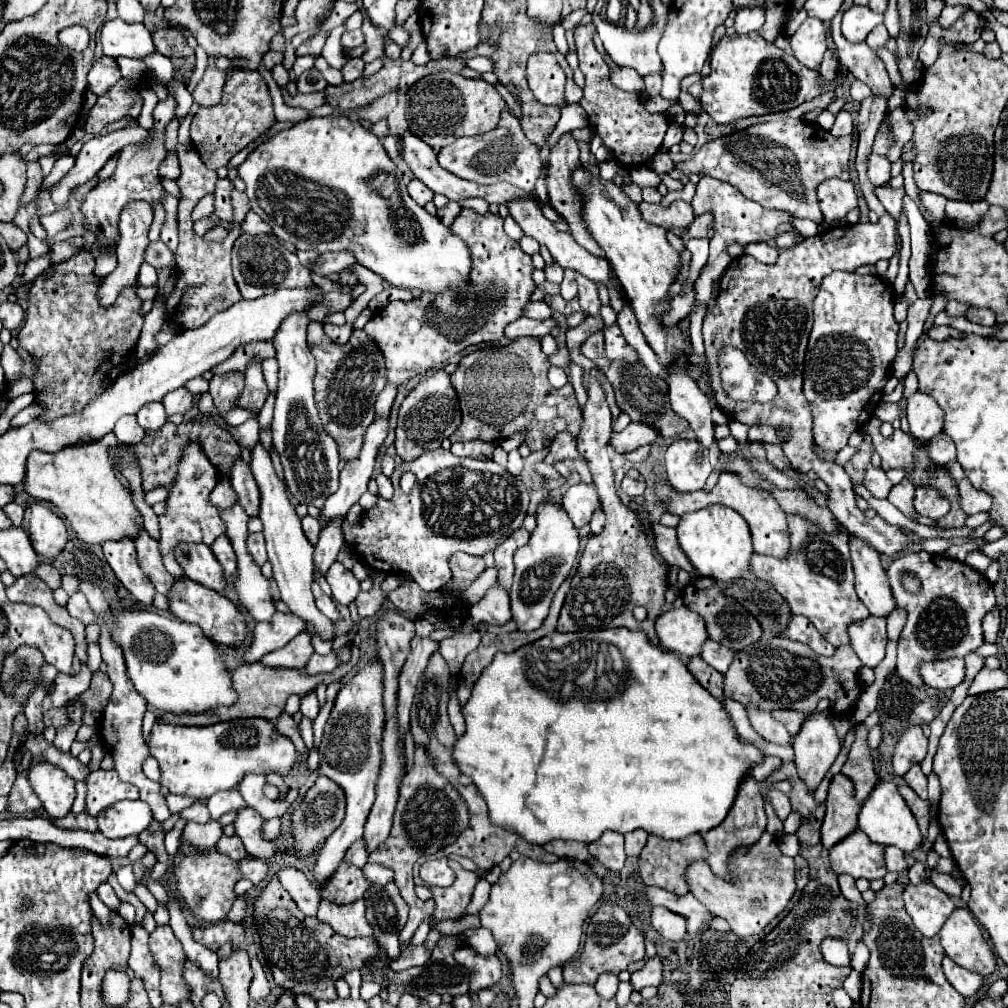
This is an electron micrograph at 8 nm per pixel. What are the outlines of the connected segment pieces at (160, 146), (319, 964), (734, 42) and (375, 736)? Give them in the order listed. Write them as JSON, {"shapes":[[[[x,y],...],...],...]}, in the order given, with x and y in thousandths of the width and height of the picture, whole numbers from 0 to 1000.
{"shapes":[[[[168,91],[164,99],[158,99],[154,109],[152,109],[152,127],[148,129],[148,137],[144,141],[138,143],[128,143],[120,149],[118,161],[114,171],[106,177],[100,179],[84,196],[80,208],[84,212],[84,220],[86,224],[96,230],[96,242],[100,246],[110,246],[114,244],[114,234],[118,230],[116,226],[116,216],[120,212],[120,208],[124,206],[124,202],[128,198],[146,198],[148,202],[152,202],[154,198],[162,196],[162,185],[158,185],[158,163],[160,157],[164,157],[166,147],[164,147],[164,127],[166,123],[174,117],[174,109],[176,109],[176,99],[174,95]]],[[[269,871],[251,893],[251,915],[273,976],[293,986],[305,984],[313,992],[332,992],[332,972],[374,948],[374,935],[370,935],[370,931],[342,931],[330,925],[326,917],[299,907],[275,871]]],[[[751,32],[715,38],[707,46],[703,62],[705,73],[695,77],[695,105],[711,123],[723,123],[739,115],[785,109],[797,101],[807,99],[809,95],[826,91],[830,83],[836,83],[842,77],[842,69],[832,63],[828,79],[818,81],[813,69],[795,65],[793,62],[789,62],[787,56],[763,44]]],[[[372,651],[364,657],[362,663],[356,665],[334,688],[332,700],[328,710],[322,718],[320,732],[316,738],[316,766],[328,772],[332,778],[338,780],[344,792],[344,810],[340,817],[322,833],[320,841],[313,853],[313,877],[318,879],[326,867],[336,859],[342,849],[342,843],[360,829],[362,812],[372,796],[372,778],[376,774],[380,748],[378,748],[378,734],[382,724],[382,702],[380,702],[380,659]]]]}

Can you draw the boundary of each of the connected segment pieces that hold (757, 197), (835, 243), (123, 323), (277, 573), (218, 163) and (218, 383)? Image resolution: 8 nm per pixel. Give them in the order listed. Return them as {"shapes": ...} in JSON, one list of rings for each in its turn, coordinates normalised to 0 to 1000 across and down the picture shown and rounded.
{"shapes":[[[[777,117],[771,121],[749,123],[697,143],[684,159],[672,161],[666,177],[674,179],[676,175],[697,171],[705,177],[727,183],[737,194],[759,206],[781,208],[789,212],[789,216],[803,216],[814,222],[809,188],[820,177],[842,179],[844,141],[844,135],[830,137],[809,121]]],[[[878,212],[872,220],[850,220],[846,224],[826,224],[820,230],[814,230],[807,236],[799,236],[787,246],[779,246],[773,250],[769,262],[755,262],[749,256],[733,254],[725,260],[719,272],[713,278],[713,294],[705,306],[705,312],[697,317],[697,337],[699,351],[706,375],[706,384],[710,388],[711,403],[721,411],[731,411],[735,407],[743,407],[743,401],[725,397],[715,382],[713,373],[713,347],[721,341],[731,343],[741,351],[745,359],[759,359],[759,369],[771,379],[773,393],[763,401],[745,401],[743,419],[767,423],[773,431],[775,444],[785,458],[785,464],[791,468],[807,466],[820,482],[820,502],[826,512],[836,520],[842,530],[854,532],[868,542],[874,550],[886,552],[900,542],[900,532],[894,524],[880,520],[872,511],[861,515],[848,500],[846,482],[842,472],[828,458],[813,456],[807,450],[807,433],[805,433],[805,407],[799,399],[795,387],[797,373],[797,353],[801,345],[801,335],[807,321],[805,302],[811,294],[814,278],[830,268],[848,270],[856,262],[868,262],[870,258],[882,258],[888,250],[888,218]]],[[[88,248],[72,252],[68,258],[51,262],[41,274],[37,274],[27,286],[27,312],[25,319],[17,331],[19,343],[31,349],[37,359],[33,381],[35,381],[35,401],[43,405],[43,411],[37,415],[39,419],[53,419],[61,415],[61,411],[78,411],[84,403],[104,389],[102,377],[110,371],[110,367],[122,361],[136,343],[142,317],[140,312],[142,298],[136,294],[138,278],[132,284],[126,284],[118,290],[114,302],[102,306],[98,302],[98,286],[102,276],[94,274],[94,256]]],[[[255,438],[249,444],[247,464],[249,464],[251,474],[255,478],[255,484],[257,484],[257,494],[259,494],[257,514],[261,518],[265,550],[267,550],[267,558],[271,562],[271,573],[275,575],[275,581],[277,581],[277,587],[279,587],[279,595],[287,601],[287,605],[293,611],[297,611],[299,615],[305,617],[305,623],[311,629],[314,629],[320,635],[330,635],[332,633],[332,619],[316,607],[316,603],[313,601],[313,591],[309,587],[309,579],[311,579],[311,540],[301,530],[299,516],[293,510],[291,500],[287,498],[285,484],[283,484],[281,476],[275,472],[271,458],[269,458],[269,452],[259,438]]],[[[227,69],[219,93],[219,101],[203,107],[199,105],[189,121],[191,147],[197,151],[201,163],[207,169],[215,169],[227,161],[231,153],[241,149],[257,133],[273,123],[271,101],[265,81],[257,69]]],[[[233,367],[233,369],[225,369],[221,373],[211,373],[207,377],[207,391],[209,391],[213,407],[217,411],[227,409],[235,403],[235,397],[241,389],[242,375],[241,370]]]]}

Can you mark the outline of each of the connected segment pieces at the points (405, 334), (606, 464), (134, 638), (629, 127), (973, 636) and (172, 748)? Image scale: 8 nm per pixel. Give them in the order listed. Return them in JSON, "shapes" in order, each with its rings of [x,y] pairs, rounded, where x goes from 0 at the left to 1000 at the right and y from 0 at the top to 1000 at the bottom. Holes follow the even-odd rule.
{"shapes":[[[[459,206],[445,228],[467,248],[467,270],[461,292],[453,296],[445,286],[441,290],[420,290],[408,300],[388,300],[360,325],[382,355],[384,381],[398,383],[434,365],[463,343],[495,339],[501,333],[503,321],[517,315],[533,286],[527,276],[531,268],[527,254],[515,246],[513,238],[507,238],[499,230],[499,216],[495,212],[473,212],[467,206]]],[[[590,367],[586,369],[582,383],[584,397],[578,405],[578,425],[572,435],[574,448],[582,454],[584,466],[588,470],[588,478],[596,496],[596,504],[600,508],[600,524],[596,530],[584,532],[578,550],[574,552],[574,562],[566,573],[566,583],[563,587],[561,599],[555,611],[555,627],[574,627],[574,625],[600,625],[620,621],[624,625],[636,625],[642,629],[646,639],[654,639],[648,613],[656,609],[662,585],[662,560],[652,556],[630,508],[616,500],[610,480],[608,480],[608,464],[604,456],[604,435],[606,435],[606,409],[602,405],[602,397],[596,381],[590,375]],[[638,601],[642,605],[642,613],[632,617],[628,613],[628,603]]],[[[150,605],[118,607],[114,609],[114,617],[108,621],[114,635],[122,643],[128,673],[132,675],[136,687],[146,694],[148,702],[182,708],[182,706],[205,706],[219,698],[227,700],[233,696],[233,685],[229,683],[229,673],[225,669],[225,663],[221,661],[221,655],[217,647],[213,645],[211,637],[199,627],[197,621],[186,619]]],[[[576,24],[570,28],[570,46],[572,46],[572,56],[574,56],[574,69],[580,75],[580,89],[576,97],[576,105],[584,113],[584,125],[594,133],[598,143],[606,149],[608,157],[612,157],[618,165],[628,167],[634,165],[632,161],[643,162],[654,149],[658,135],[662,131],[662,119],[658,113],[644,113],[634,95],[626,91],[618,91],[610,87],[604,81],[604,65],[592,52],[588,44],[588,34],[590,34],[590,24]]],[[[918,546],[912,548],[898,548],[896,552],[888,554],[882,563],[880,563],[880,573],[884,579],[884,587],[886,593],[890,597],[888,603],[896,603],[900,607],[900,619],[894,625],[892,631],[892,643],[890,643],[890,665],[892,671],[900,677],[904,677],[906,681],[916,681],[914,671],[910,669],[910,661],[916,655],[938,655],[938,653],[955,653],[961,647],[965,647],[967,643],[971,643],[975,639],[975,631],[973,631],[973,615],[979,607],[983,607],[987,603],[987,589],[985,583],[981,579],[981,575],[971,569],[969,565],[965,565],[963,562],[959,562],[957,558],[951,556],[943,556],[938,554],[934,550],[922,550]],[[896,567],[906,567],[910,569],[910,573],[914,575],[916,583],[910,589],[898,587],[894,581],[894,569]]],[[[235,712],[225,716],[215,716],[209,720],[172,720],[172,718],[154,718],[150,724],[150,730],[146,734],[146,740],[150,744],[150,750],[156,752],[160,762],[160,778],[168,782],[172,788],[182,788],[189,792],[207,792],[217,784],[231,784],[239,778],[239,774],[245,768],[277,768],[281,772],[287,770],[295,756],[295,746],[291,736],[277,728],[273,730],[273,718],[265,712]]]]}

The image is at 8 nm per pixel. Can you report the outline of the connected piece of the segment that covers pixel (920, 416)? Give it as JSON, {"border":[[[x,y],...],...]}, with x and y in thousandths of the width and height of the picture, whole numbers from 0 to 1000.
{"border":[[[908,389],[904,395],[900,395],[900,417],[904,431],[916,438],[930,433],[936,423],[934,405],[930,399],[926,399],[926,395],[914,389]]]}

